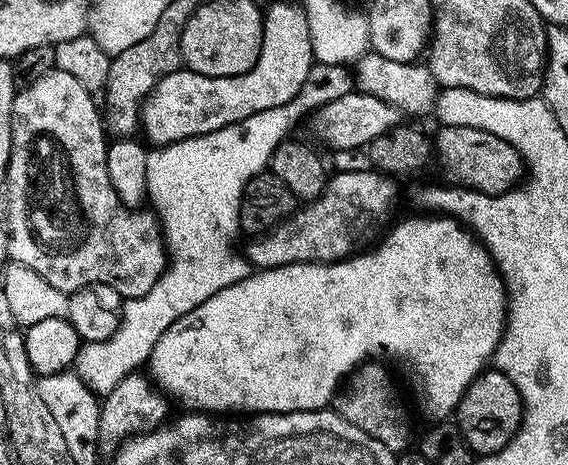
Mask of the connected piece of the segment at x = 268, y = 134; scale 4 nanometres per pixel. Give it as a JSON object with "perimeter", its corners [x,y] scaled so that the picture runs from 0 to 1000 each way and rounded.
{"perimeter":[[[558,140],[533,196],[512,224],[484,230],[484,239],[463,239],[463,247],[449,247],[393,282],[329,299],[312,312],[276,316],[264,327],[259,342],[262,432],[283,477],[296,570],[283,604],[273,609],[273,617],[259,637],[218,649],[213,701],[194,733],[144,740],[132,800],[173,856],[192,854],[195,841],[202,841],[202,832],[217,824],[217,815],[261,787],[262,768],[273,755],[280,729],[287,729],[287,720],[310,690],[336,677],[336,669],[364,652],[364,643],[386,634],[386,626],[400,626],[400,617],[414,617],[423,604],[433,604],[442,594],[437,559],[426,546],[423,553],[410,529],[424,501],[424,432],[431,426],[435,394],[442,394],[442,385],[449,385],[479,357],[484,325],[502,303],[511,301],[514,286],[509,284],[514,282],[516,269],[526,267],[542,243],[544,249],[556,245],[569,228],[581,226],[590,213],[604,213],[604,204],[618,204],[621,198],[625,166],[609,142]]]}

